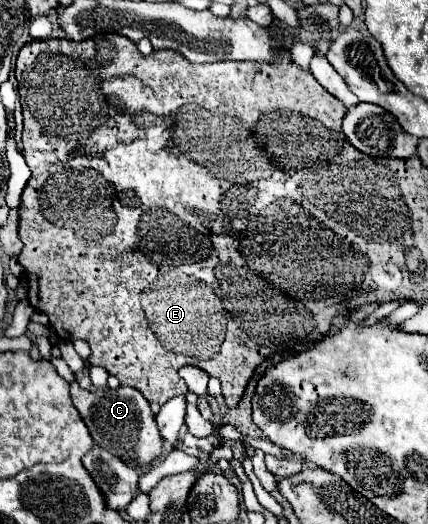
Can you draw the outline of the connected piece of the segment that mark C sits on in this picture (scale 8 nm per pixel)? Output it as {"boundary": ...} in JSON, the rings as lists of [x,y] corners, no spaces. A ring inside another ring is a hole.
{"boundary":[[[73,381],[71,399],[77,411],[81,413],[81,419],[89,427],[95,443],[105,447],[113,455],[141,467],[151,463],[161,453],[161,435],[159,435],[155,417],[149,409],[149,401],[139,391],[123,385],[119,389],[101,387],[101,389],[85,391],[79,387],[77,381]]]}

